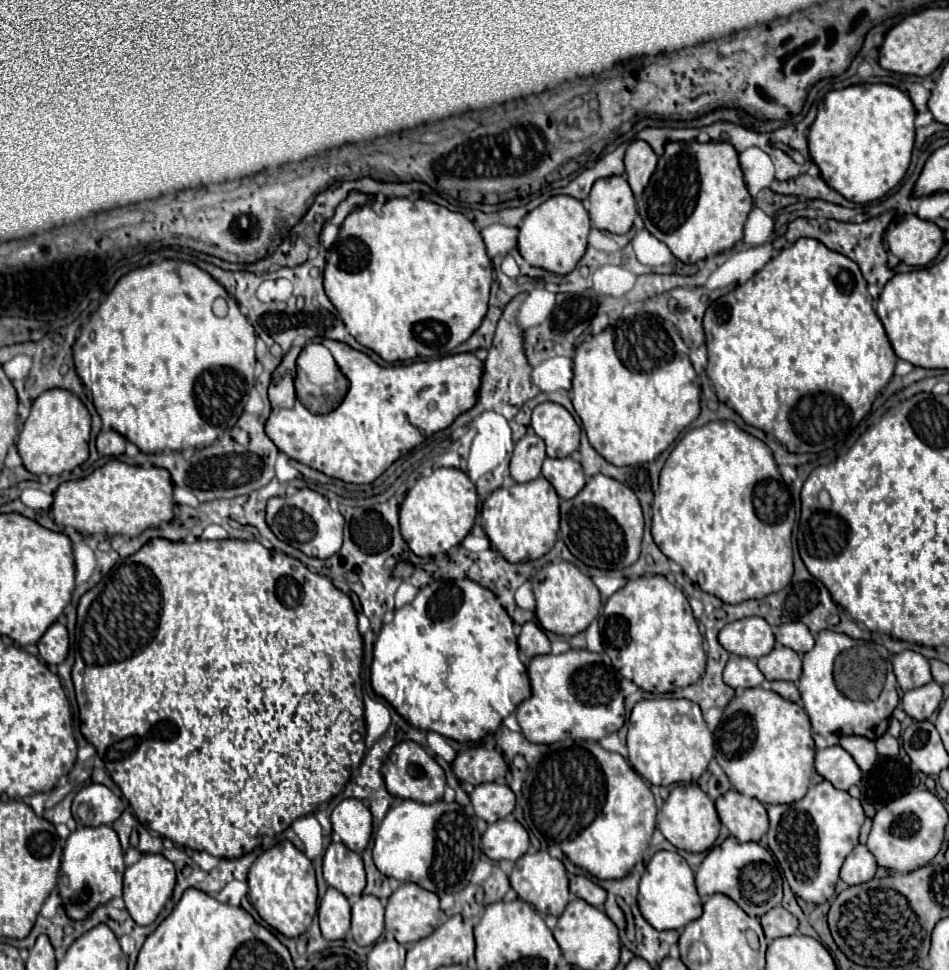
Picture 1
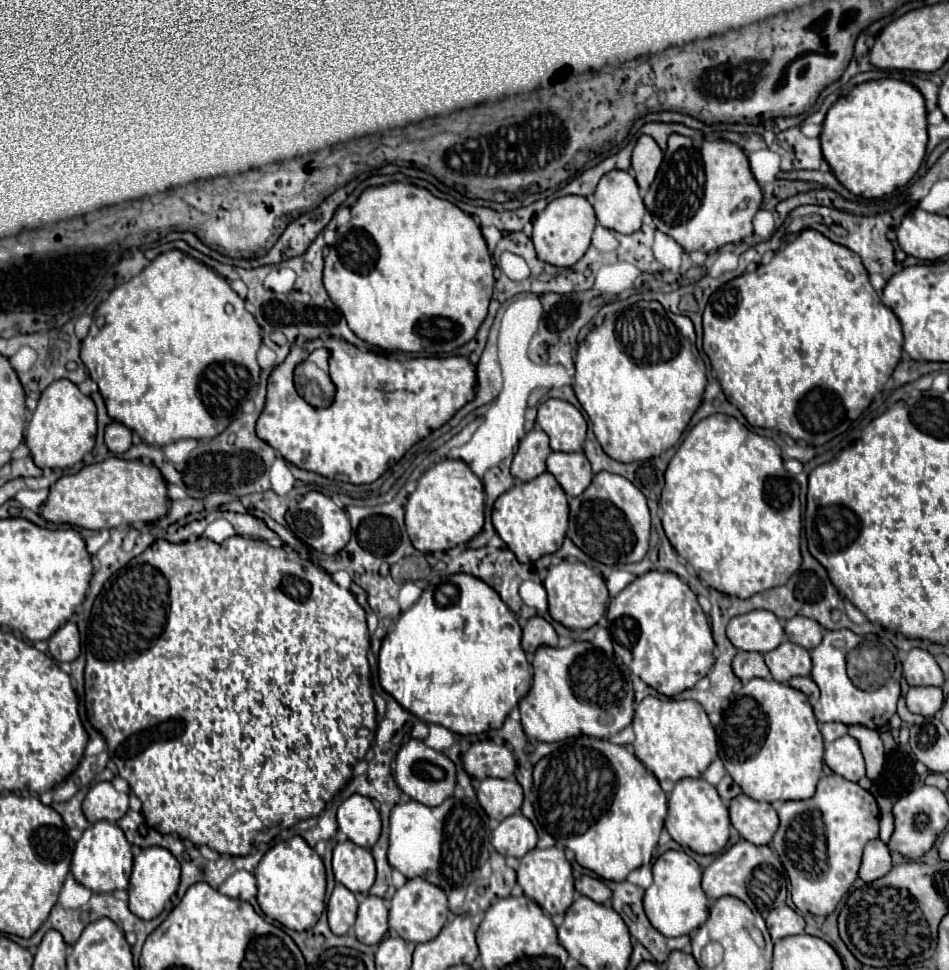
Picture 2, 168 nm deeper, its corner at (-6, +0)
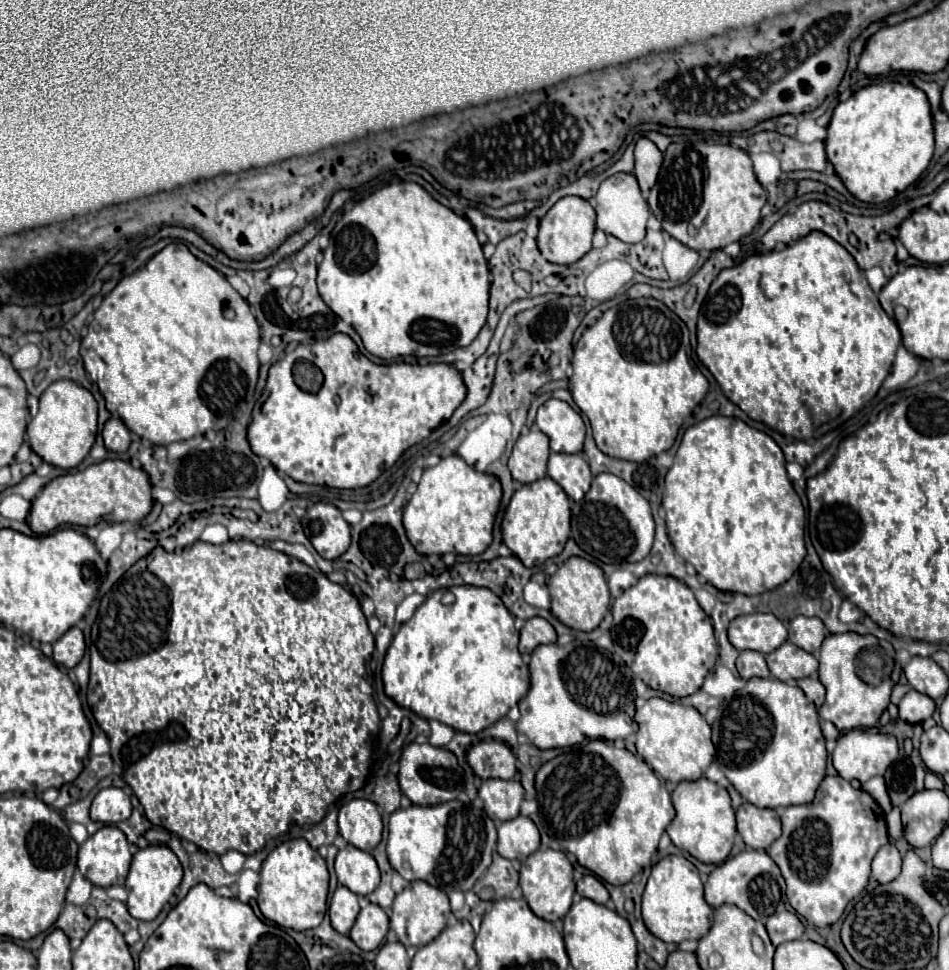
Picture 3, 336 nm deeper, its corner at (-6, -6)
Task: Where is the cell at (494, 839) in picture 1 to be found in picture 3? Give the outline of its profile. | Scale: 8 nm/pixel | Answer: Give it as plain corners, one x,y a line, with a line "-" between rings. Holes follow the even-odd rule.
515,817
509,821
503,821
497,829
499,841
497,841
497,853
505,859
519,859
525,861
533,851
539,849
539,829
529,817

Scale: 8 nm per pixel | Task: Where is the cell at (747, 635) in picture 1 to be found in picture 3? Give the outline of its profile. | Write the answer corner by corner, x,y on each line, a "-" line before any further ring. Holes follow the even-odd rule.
773,613
739,615
729,623
729,641
735,649
771,653
787,641
787,627

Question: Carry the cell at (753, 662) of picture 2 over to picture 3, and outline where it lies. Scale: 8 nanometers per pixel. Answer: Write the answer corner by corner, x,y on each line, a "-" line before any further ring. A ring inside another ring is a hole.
741,651
737,659
737,671
743,679
751,677
769,677
769,667
765,663
765,655
757,651

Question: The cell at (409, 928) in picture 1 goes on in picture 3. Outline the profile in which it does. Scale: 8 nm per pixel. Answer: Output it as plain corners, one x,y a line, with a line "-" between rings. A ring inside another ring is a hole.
413,881
393,901
391,929
395,931
397,939
405,947
411,947
411,945
413,947
423,947
425,943
433,941
445,929
449,915
451,915
449,899
447,899
447,895
441,889
431,887
425,881

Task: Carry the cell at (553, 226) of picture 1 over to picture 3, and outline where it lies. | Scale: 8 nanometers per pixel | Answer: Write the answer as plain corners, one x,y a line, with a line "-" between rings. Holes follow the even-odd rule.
569,195
569,197
561,197
541,219
537,245
547,261
571,265
591,249
593,231
595,231
595,209
589,205
587,199

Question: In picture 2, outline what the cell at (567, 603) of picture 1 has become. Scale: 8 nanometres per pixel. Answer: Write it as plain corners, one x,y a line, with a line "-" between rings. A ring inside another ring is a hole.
561,561
559,565
549,567
543,585
549,595
549,615
553,617
553,621
565,625
567,629
589,629
607,611
609,593
603,577
581,561

